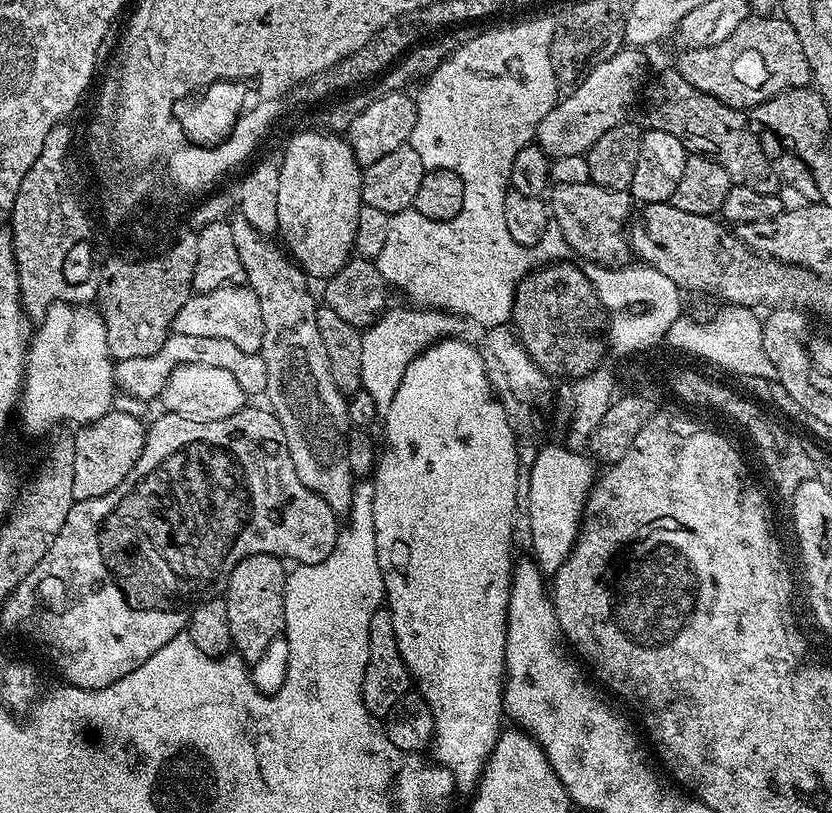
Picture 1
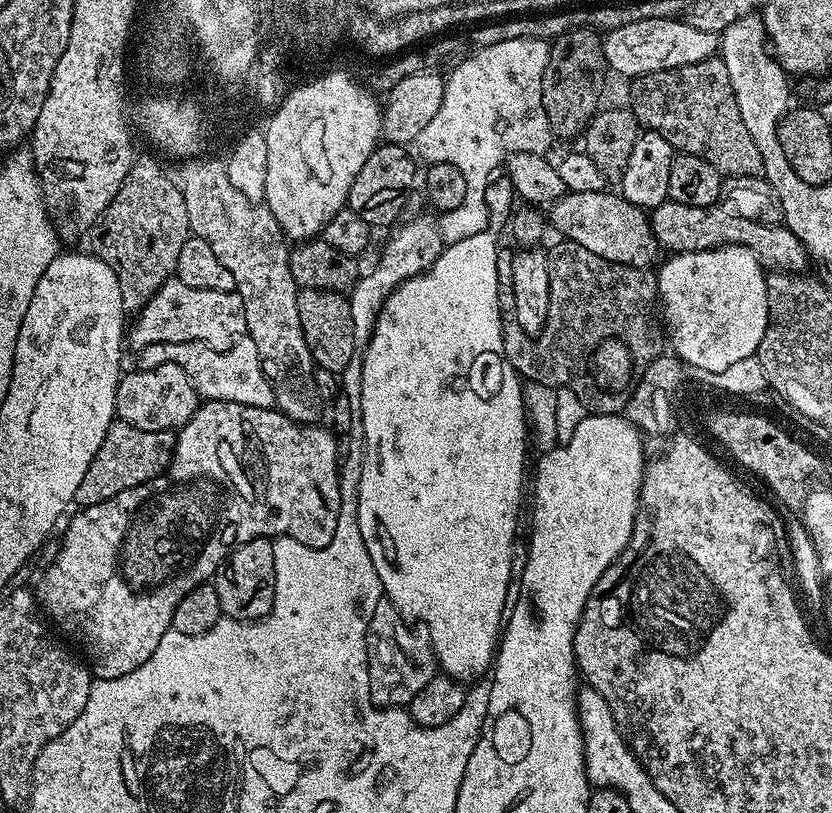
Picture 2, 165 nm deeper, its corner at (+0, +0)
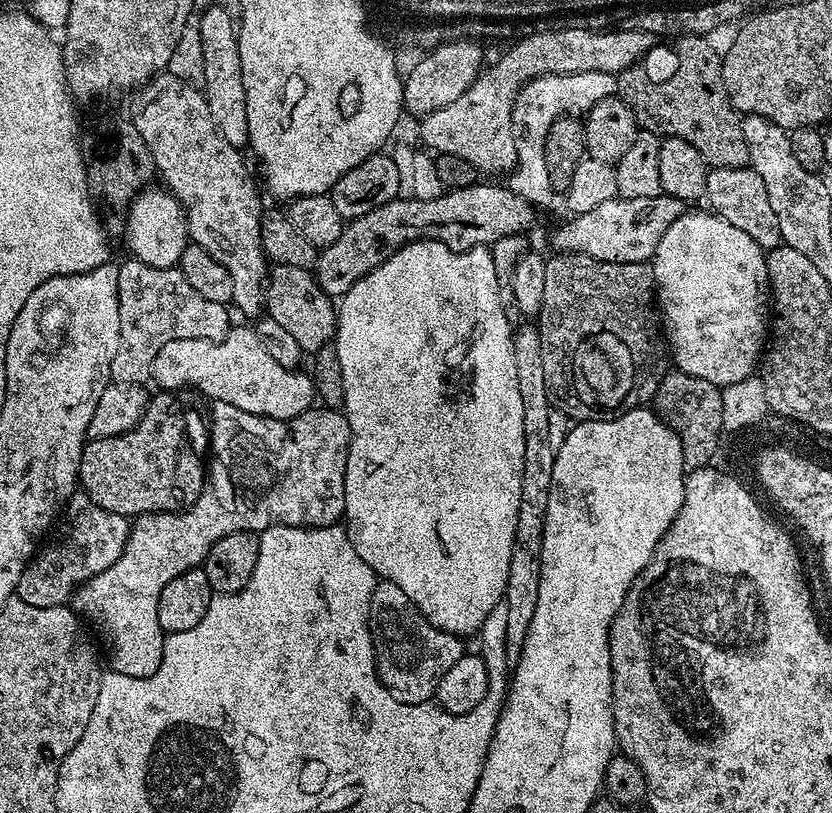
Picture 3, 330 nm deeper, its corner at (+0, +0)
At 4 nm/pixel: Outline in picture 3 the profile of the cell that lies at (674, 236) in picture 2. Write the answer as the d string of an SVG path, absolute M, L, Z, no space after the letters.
M658 195L654 198L622 198L602 202L594 210L577 212L552 236L555 251L560 254L589 256L602 262L625 264L651 261L658 250L662 234L670 224L686 211L685 201L673 196Z

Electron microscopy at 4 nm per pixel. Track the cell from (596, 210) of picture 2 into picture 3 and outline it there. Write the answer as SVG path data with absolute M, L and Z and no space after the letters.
M483 182L465 188L444 190L440 197L433 199L420 201L415 198L410 200L397 198L386 202L386 206L378 206L378 210L370 210L370 214L362 214L347 221L342 234L338 234L338 239L317 255L314 275L327 296L339 298L347 294L350 286L354 286L354 282L358 282L366 274L370 274L370 270L374 270L398 250L402 250L402 246L419 240L440 240L455 252L465 252L467 248L477 246L491 246L512 238L508 236L516 236L519 232L526 231L532 224L532 213L534 213L533 206L513 193L508 186L498 188L494 184L483 184Z

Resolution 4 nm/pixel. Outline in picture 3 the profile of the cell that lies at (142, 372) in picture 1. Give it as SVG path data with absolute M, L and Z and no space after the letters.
M229 327L228 332L220 340L203 340L202 338L178 338L166 342L152 363L152 380L160 383L164 390L176 388L197 388L209 401L221 400L230 402L230 406L238 406L238 410L246 410L250 414L258 414L266 418L289 420L298 414L309 411L317 399L316 388L307 371L286 369L270 358L258 334L251 327Z

